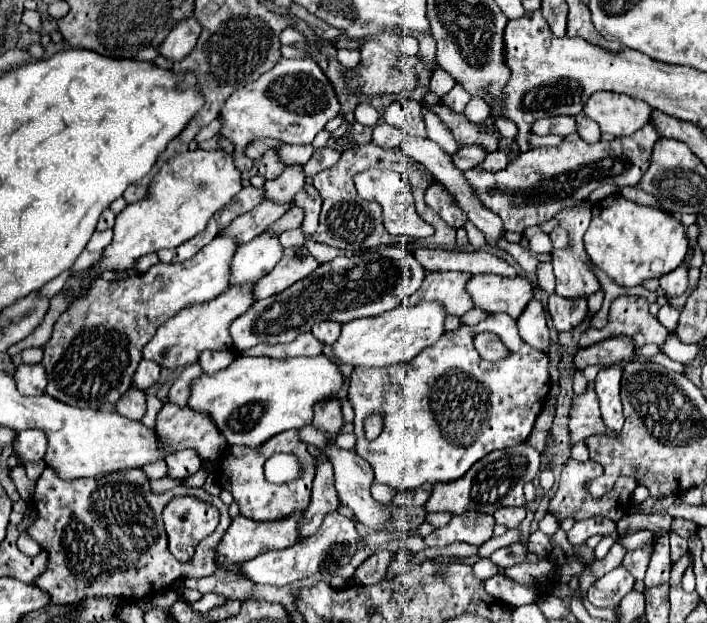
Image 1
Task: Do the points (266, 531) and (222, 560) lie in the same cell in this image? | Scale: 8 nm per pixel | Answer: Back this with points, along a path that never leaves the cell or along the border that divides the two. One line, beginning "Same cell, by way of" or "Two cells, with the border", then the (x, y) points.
Same cell, by way of (235, 557)

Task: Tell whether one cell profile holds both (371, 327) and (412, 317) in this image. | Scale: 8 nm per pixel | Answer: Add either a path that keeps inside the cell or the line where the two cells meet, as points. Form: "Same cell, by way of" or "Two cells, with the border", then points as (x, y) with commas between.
Same cell, by way of (373, 333), (388, 327)

